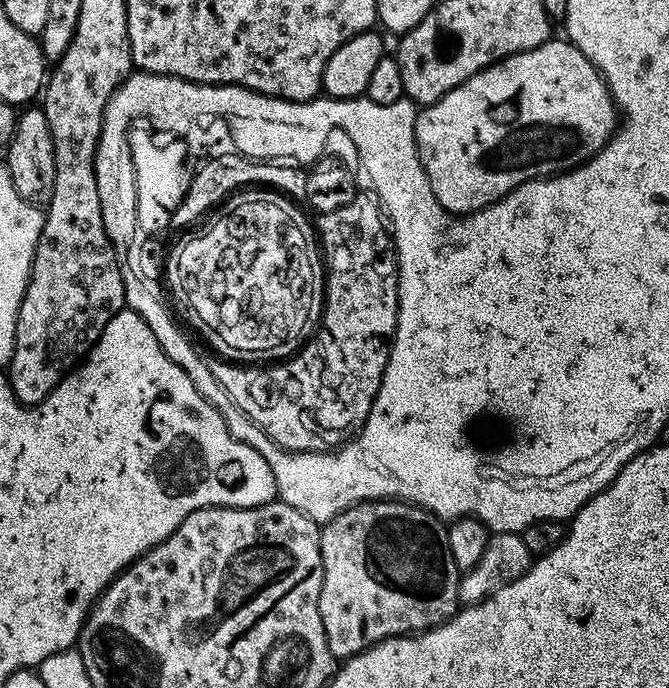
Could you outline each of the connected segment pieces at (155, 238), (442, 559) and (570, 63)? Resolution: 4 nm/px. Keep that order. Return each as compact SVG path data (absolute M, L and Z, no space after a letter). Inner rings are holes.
M133 71L128 76L118 90L114 90L114 94L110 98L110 102L106 102L106 112L104 113L104 133L100 135L100 145L96 151L96 177L98 178L99 198L102 202L102 222L108 231L108 237L116 246L117 253L120 256L120 264L140 264L140 260L132 260L132 252L136 252L136 256L140 256L140 248L148 248L148 244L152 244L152 248L156 249L156 244L160 244L160 248L170 246L179 246L182 242L186 242L186 238L195 236L198 231L198 224L188 220L185 224L180 224L179 219L174 219L169 224L160 224L160 226L148 226L146 224L146 202L156 202L156 188L144 188L144 178L140 164L136 160L136 179L132 177L132 164L129 163L130 158L136 158L136 150L134 144L144 144L144 146L152 146L156 152L162 154L172 154L172 150L176 148L176 144L180 144L178 150L178 159L184 156L184 148L188 148L188 144L184 144L184 140L176 140L176 125L180 125L183 120L188 120L188 116L196 116L196 112L233 112L240 116L256 116L256 120L277 120L277 122L287 122L288 124L296 124L305 115L305 105L300 102L290 100L277 100L274 96L261 96L258 92L251 92L248 88L238 88L235 86L209 86L206 84L186 83L182 78L177 76L156 76L153 72ZM136 121L128 130L129 134L124 138L123 142L116 137L116 132L124 132L128 126ZM159 128L165 128L164 136L152 135Z
M368 500L347 508L321 527L320 549L324 577L318 614L322 614L322 630L326 630L326 646L330 646L330 654L337 661L357 656L391 636L407 636L436 628L456 615L461 607L458 582L462 572L448 549L445 521L416 504L403 500Z
M550 38L534 50L519 52L513 56L507 56L504 60L489 64L487 68L483 68L466 82L454 86L454 90L450 90L442 98L438 98L432 104L423 105L417 111L416 145L424 167L424 175L430 178L430 190L434 190L434 198L448 212L457 214L481 212L483 208L488 208L497 200L501 200L506 193L514 191L519 184L525 184L528 180L555 176L561 172L567 172L570 168L585 164L591 156L602 150L602 146L608 144L608 139L618 127L618 109L612 100L612 91L608 88L606 81L601 78L600 71L592 65L590 58L582 54L582 50L575 48L571 40L567 38L556 39Z

